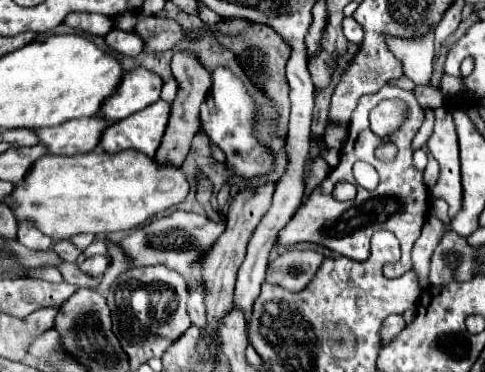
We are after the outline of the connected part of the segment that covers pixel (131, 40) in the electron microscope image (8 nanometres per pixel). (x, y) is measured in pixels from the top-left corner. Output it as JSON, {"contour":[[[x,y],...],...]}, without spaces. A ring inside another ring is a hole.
{"contour":[[[113,28],[105,36],[105,42],[109,48],[113,48],[115,52],[125,54],[125,56],[137,56],[143,50],[143,42],[135,32],[125,32],[125,30],[117,30],[117,28]]]}

